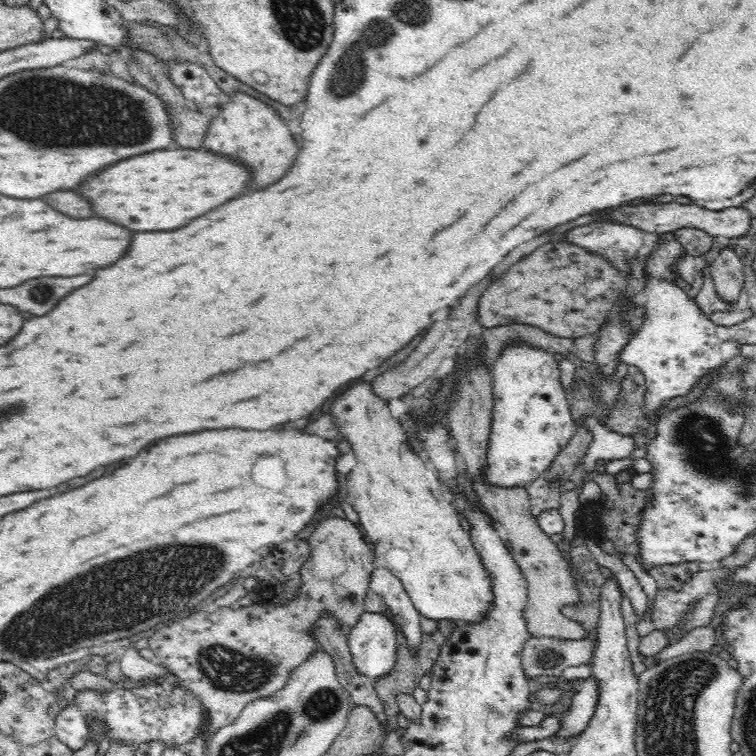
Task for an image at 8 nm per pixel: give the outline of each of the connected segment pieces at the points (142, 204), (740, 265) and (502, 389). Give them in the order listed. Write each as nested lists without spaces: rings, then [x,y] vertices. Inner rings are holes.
[[[173,147],[154,149],[116,161],[108,168],[88,177],[76,192],[92,207],[95,216],[132,228],[132,232],[152,232],[152,228],[176,228],[188,216],[236,196],[250,174],[245,166],[220,158],[208,150]]]
[[[732,246],[726,247],[717,255],[716,262],[709,266],[710,273],[714,277],[720,296],[735,303],[739,299],[746,278],[744,260],[740,251],[734,251]]]
[[[515,342],[508,348],[498,351],[492,367],[495,378],[494,416],[492,416],[492,436],[490,436],[489,464],[486,481],[493,486],[508,488],[524,487],[538,480],[544,472],[552,469],[558,456],[565,450],[566,444],[576,434],[576,424],[570,414],[570,406],[562,404],[564,390],[560,382],[559,362],[544,348],[540,349],[528,342]]]

